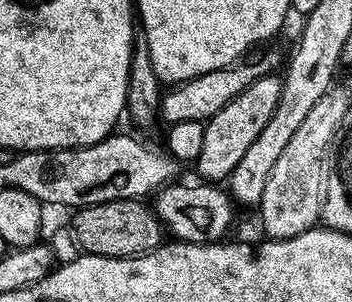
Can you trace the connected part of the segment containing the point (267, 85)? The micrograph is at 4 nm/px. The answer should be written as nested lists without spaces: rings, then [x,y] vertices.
[[[277,73],[265,74],[263,78],[257,78],[240,96],[228,100],[216,116],[212,116],[204,123],[204,145],[200,148],[200,156],[196,163],[196,169],[203,183],[218,184],[229,179],[232,168],[240,164],[244,152],[248,152],[248,147],[256,141],[256,136],[260,136],[260,131],[268,125],[268,120],[272,117],[272,112],[276,108],[276,100],[280,100],[280,90],[282,88],[281,77]]]

